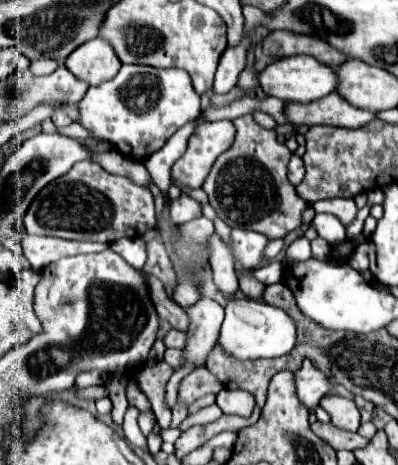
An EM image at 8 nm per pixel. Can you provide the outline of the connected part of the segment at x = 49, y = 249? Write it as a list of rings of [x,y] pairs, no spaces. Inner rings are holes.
[[[27,233],[23,235],[21,245],[23,245],[25,257],[29,259],[35,271],[41,271],[49,263],[55,263],[63,257],[81,255],[81,253],[99,253],[109,247],[103,243],[79,243],[79,241],[59,239],[59,237],[33,237]]]

